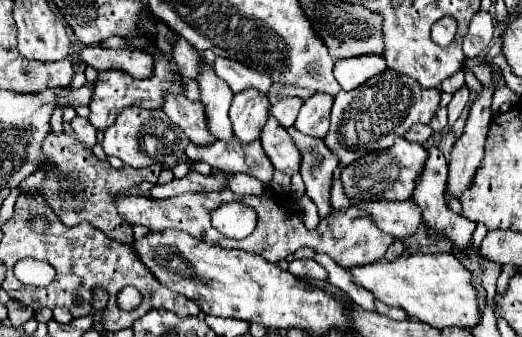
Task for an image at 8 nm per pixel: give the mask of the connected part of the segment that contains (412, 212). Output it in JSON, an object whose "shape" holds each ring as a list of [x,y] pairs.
{"shape":[[[374,201],[374,203],[358,203],[368,215],[376,221],[376,225],[384,231],[394,235],[396,239],[406,239],[416,233],[422,225],[420,207],[408,201]]]}

